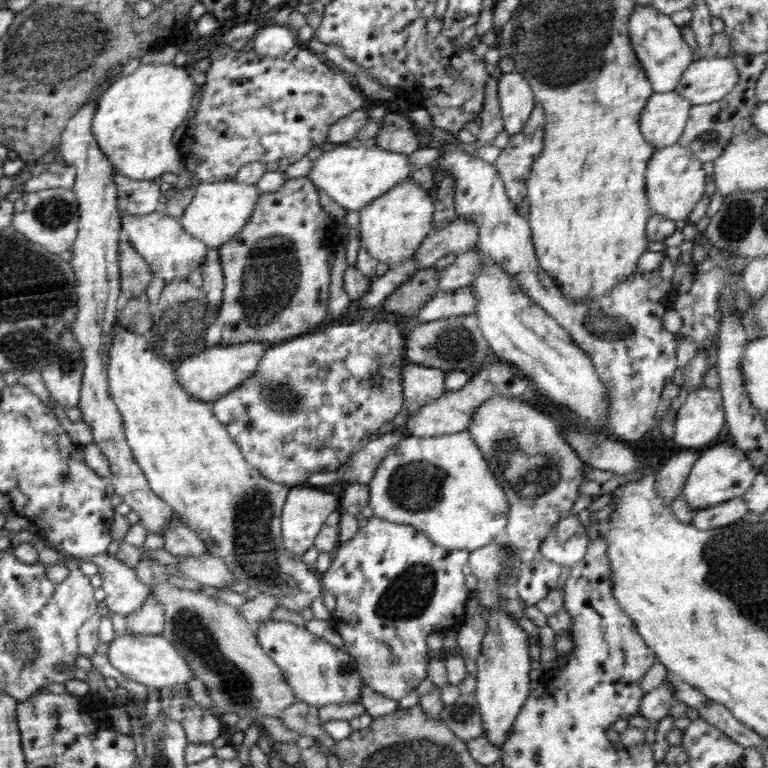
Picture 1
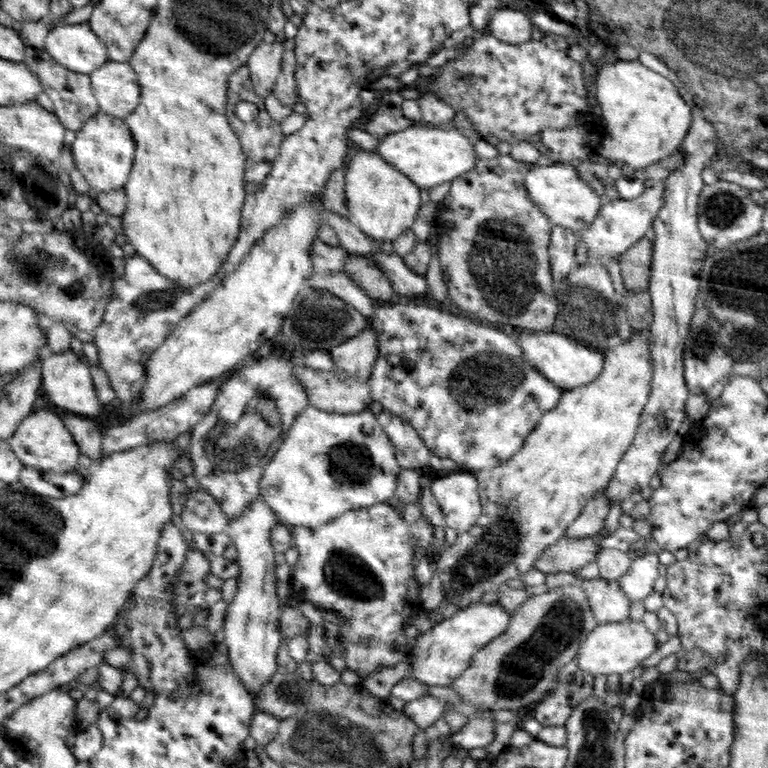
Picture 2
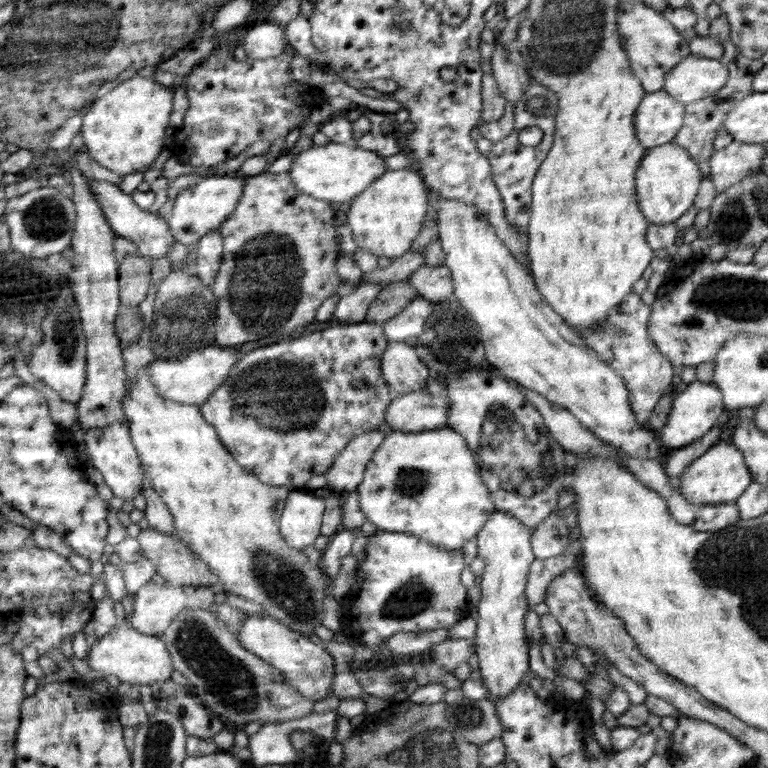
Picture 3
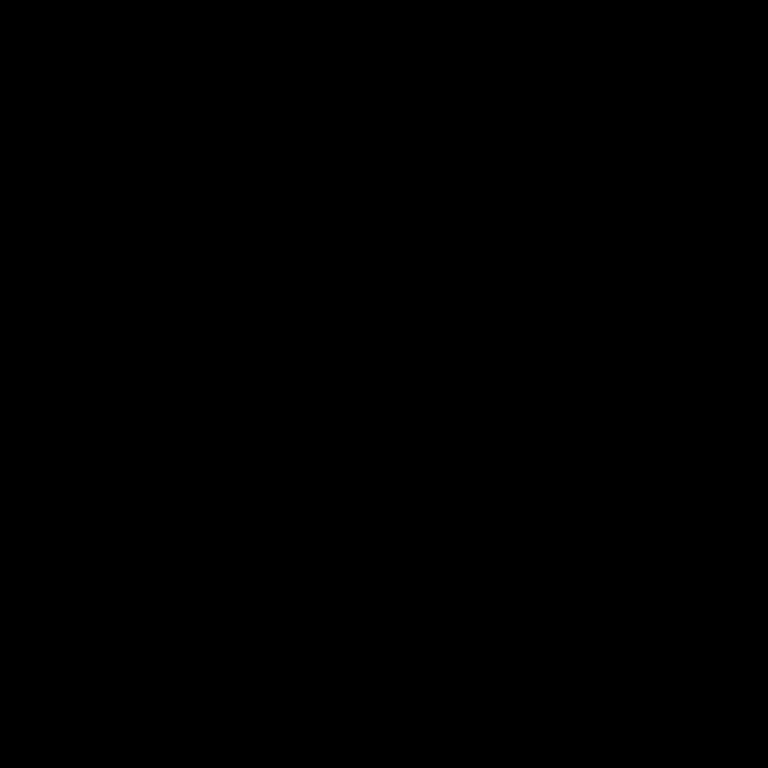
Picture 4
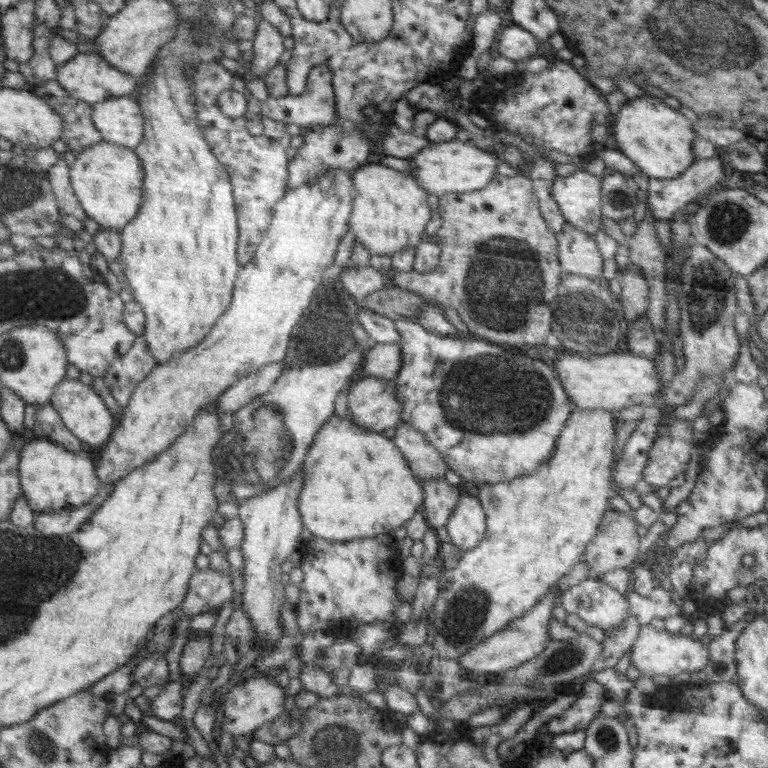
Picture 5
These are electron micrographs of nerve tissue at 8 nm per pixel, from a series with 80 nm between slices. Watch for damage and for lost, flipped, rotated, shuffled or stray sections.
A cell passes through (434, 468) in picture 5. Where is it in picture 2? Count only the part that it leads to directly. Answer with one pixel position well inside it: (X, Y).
(410, 452)

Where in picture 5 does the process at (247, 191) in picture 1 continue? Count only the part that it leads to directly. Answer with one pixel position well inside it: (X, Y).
(578, 197)

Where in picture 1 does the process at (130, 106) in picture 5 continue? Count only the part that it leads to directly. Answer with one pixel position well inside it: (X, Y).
(664, 117)

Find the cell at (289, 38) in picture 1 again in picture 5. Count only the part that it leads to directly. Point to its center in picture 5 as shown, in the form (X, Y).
(516, 44)

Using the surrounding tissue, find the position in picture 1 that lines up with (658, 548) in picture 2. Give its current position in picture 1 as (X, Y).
(102, 557)

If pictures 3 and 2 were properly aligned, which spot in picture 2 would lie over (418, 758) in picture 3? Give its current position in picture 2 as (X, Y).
(334, 737)

